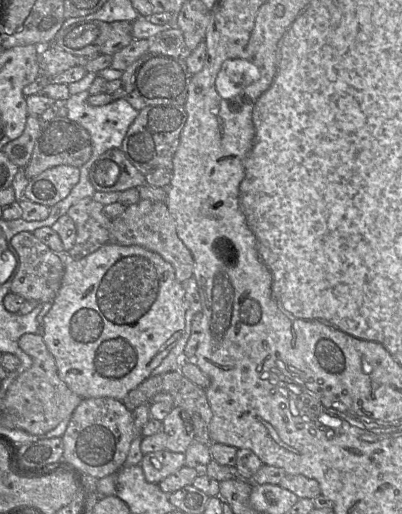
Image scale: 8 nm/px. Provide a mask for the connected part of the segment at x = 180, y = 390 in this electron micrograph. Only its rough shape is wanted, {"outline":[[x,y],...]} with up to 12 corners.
{"outline":[[180,370],[150,376],[122,402],[132,412],[169,393],[193,440],[211,444],[206,390]]}

